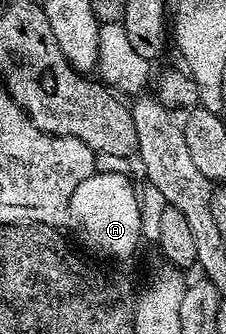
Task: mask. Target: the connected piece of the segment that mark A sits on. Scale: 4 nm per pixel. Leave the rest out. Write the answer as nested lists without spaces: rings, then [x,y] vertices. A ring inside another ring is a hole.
[[[97,171],[78,184],[68,205],[68,224],[83,246],[108,258],[126,258],[142,242],[140,199],[137,189],[118,172]]]

